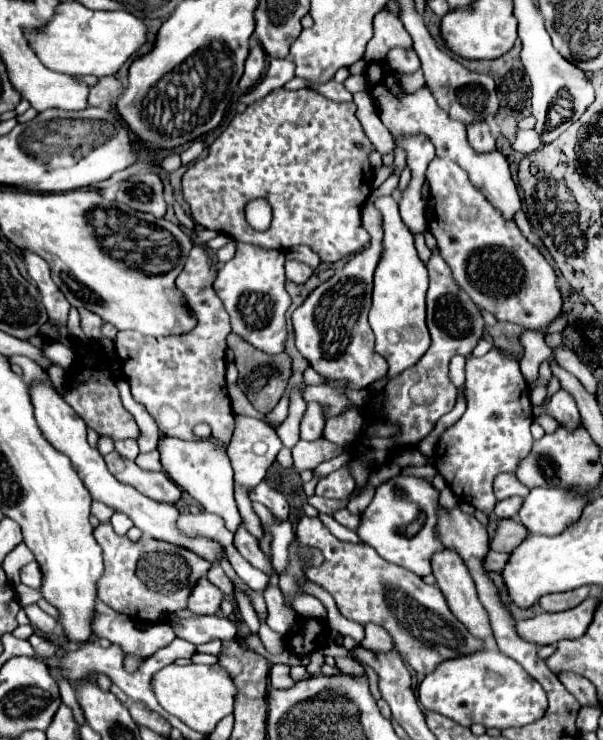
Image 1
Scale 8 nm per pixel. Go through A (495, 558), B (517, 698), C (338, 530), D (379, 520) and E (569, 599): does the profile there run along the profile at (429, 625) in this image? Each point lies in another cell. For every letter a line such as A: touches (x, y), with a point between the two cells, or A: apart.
A: apart
B: touches (450, 659)
C: touches (335, 535)
D: touches (390, 562)
E: apart

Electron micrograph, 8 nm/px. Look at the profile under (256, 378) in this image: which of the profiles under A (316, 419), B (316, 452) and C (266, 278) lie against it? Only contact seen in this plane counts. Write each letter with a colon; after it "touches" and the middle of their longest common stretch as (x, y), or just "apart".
A: apart
B: apart
C: touches (253, 346)

